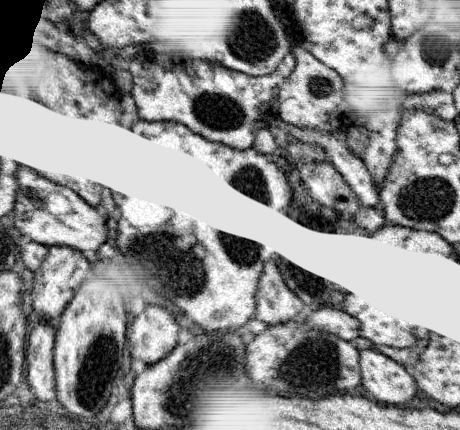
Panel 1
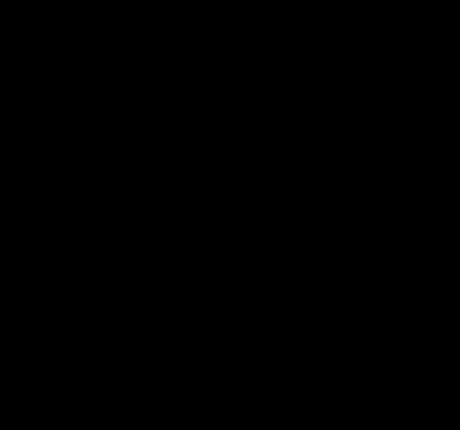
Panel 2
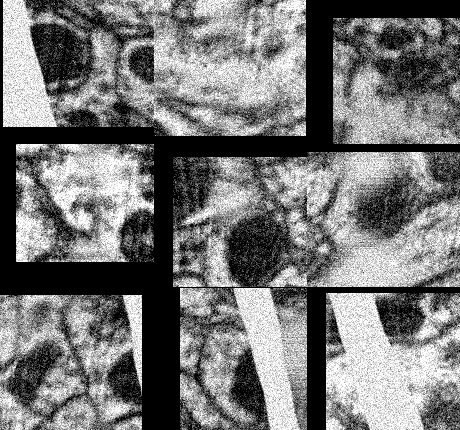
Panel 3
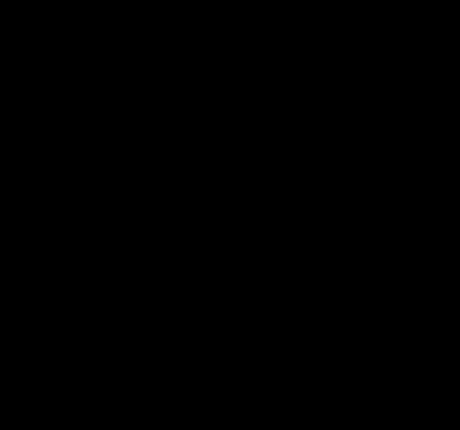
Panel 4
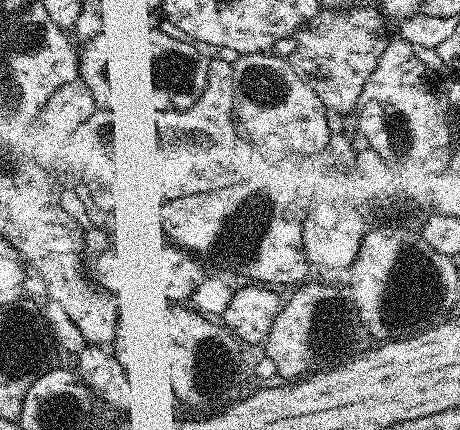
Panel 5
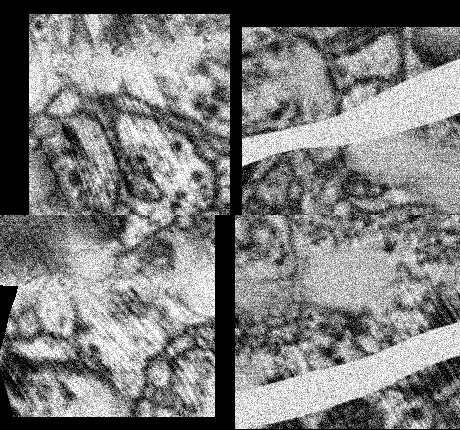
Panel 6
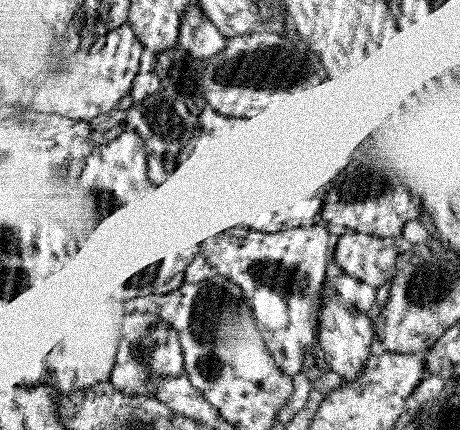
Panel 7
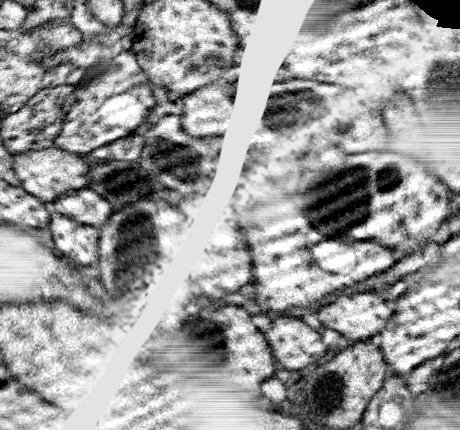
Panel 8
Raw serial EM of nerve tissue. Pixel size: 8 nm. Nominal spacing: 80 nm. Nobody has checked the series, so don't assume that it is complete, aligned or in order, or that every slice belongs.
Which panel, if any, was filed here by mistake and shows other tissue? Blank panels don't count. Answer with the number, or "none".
6

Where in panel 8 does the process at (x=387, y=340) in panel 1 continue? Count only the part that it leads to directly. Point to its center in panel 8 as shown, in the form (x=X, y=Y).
(x=43, y=172)

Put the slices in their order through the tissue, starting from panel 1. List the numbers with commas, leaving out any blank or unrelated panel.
1, 3, 5, 7, 8

